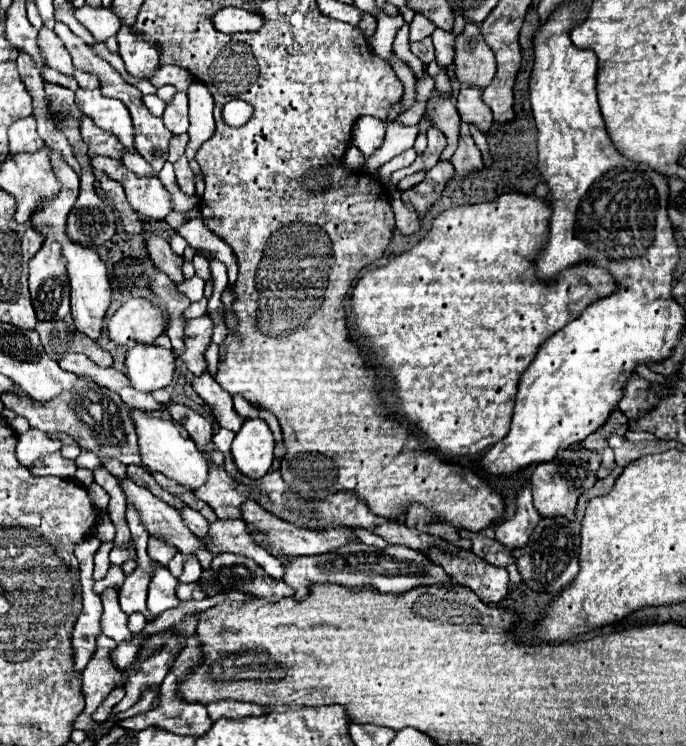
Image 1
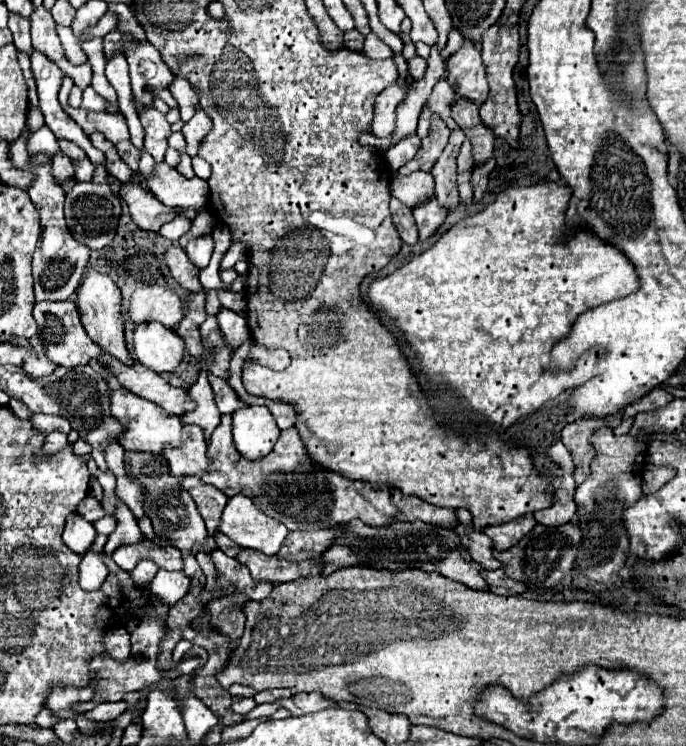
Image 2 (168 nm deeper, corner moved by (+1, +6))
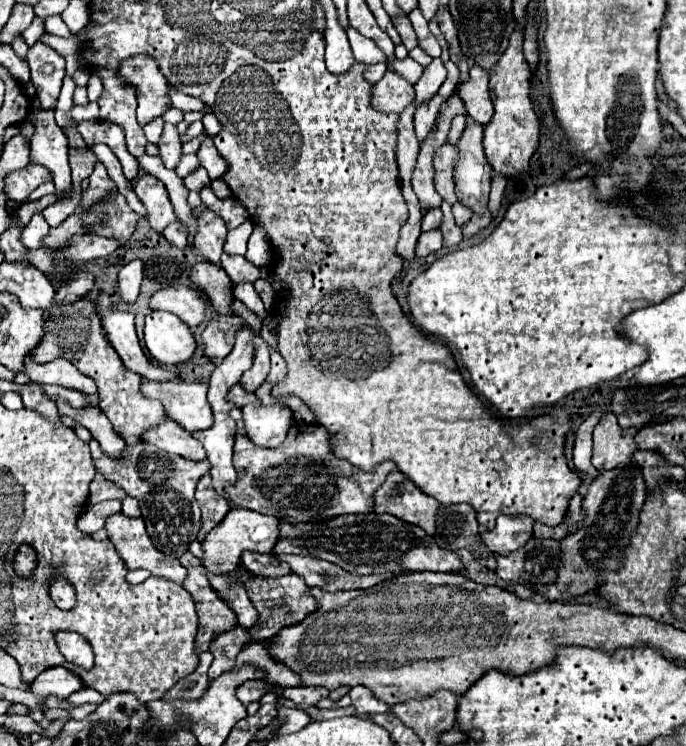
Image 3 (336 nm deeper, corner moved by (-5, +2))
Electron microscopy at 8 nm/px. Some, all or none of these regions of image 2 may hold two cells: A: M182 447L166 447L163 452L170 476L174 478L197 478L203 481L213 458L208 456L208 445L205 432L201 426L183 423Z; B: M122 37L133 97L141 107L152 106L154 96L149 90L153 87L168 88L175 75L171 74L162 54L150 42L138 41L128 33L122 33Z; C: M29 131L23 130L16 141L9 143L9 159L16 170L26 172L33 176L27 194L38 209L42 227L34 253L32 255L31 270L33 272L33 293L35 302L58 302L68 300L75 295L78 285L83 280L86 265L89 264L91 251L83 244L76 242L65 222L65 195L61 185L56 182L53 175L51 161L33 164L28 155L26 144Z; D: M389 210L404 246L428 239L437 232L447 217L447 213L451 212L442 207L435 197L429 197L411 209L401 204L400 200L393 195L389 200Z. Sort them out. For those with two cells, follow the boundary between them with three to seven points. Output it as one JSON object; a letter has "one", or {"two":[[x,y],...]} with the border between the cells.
{"A":"one","B":"one","C":"one","D":{"two":[[413,209],[412,217],[419,239]]}}

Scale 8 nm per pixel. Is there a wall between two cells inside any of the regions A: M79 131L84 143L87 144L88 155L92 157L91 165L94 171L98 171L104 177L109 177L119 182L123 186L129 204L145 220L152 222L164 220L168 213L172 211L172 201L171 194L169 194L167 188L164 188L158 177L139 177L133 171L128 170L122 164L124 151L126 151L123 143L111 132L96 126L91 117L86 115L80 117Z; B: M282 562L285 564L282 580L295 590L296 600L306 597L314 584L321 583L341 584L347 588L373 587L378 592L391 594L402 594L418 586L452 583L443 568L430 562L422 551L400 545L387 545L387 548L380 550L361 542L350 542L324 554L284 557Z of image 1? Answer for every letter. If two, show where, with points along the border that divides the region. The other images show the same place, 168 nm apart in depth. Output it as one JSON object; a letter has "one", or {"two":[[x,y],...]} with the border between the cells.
{"A":{"two":[[92,157],[94,155],[105,155],[121,161]]},"B":"one"}

